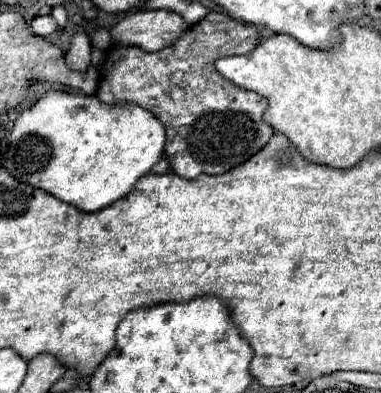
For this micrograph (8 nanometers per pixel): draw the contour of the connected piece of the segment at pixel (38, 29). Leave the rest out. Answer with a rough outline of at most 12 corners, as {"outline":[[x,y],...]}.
{"outline":[[36,16],[30,28],[36,36],[56,32],[52,16]]}

